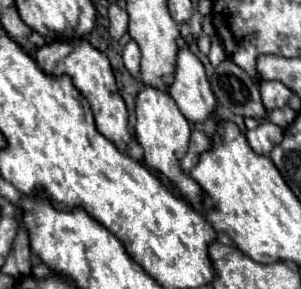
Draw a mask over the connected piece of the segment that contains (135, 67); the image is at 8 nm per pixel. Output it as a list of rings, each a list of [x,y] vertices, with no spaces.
[[[128,41],[126,45],[124,45],[124,65],[126,65],[126,69],[134,75],[134,77],[138,77],[140,75],[140,49],[138,49],[138,45],[136,45],[136,41]]]

